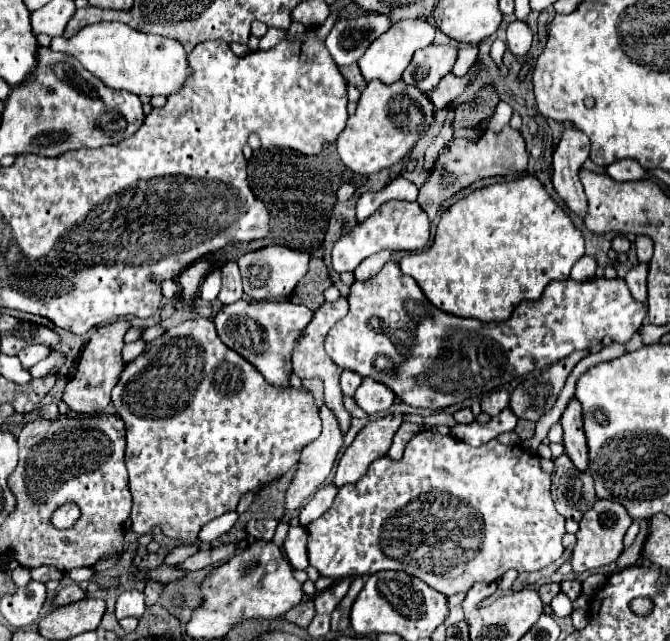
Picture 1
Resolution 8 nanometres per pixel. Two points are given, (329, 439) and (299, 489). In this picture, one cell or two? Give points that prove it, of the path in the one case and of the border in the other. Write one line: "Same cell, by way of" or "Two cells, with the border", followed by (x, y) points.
Same cell, by way of (312, 464)

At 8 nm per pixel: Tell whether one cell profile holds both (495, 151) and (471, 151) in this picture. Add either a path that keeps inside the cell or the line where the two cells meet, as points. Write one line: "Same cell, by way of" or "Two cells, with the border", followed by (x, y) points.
Same cell, by way of (483, 155)

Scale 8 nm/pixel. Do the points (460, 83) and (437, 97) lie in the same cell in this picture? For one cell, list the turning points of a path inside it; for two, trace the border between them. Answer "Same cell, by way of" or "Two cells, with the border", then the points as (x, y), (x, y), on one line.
Same cell, by way of (450, 95)

